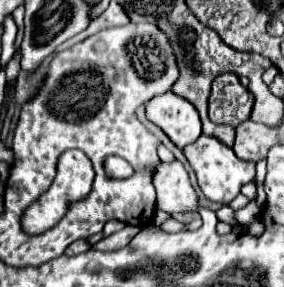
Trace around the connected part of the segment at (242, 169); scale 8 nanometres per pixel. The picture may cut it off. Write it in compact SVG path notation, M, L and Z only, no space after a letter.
M200 135L194 143L184 147L184 155L190 161L192 169L196 171L198 185L200 185L202 193L212 201L230 203L240 193L240 187L250 183L250 181L254 181L254 175L256 175L256 171L254 171L256 163L254 161L238 159L234 155L234 151L228 145L224 145L220 139L216 139L216 137Z

